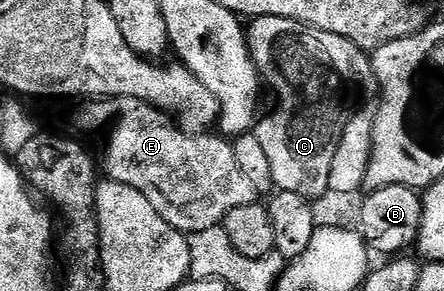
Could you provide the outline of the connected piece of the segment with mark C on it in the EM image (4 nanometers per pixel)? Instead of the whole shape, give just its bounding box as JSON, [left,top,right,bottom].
[246,16,362,201]

